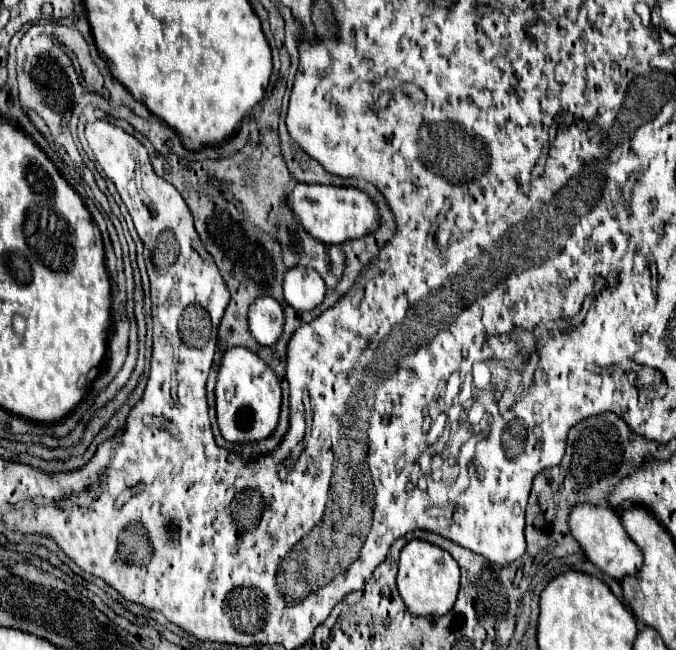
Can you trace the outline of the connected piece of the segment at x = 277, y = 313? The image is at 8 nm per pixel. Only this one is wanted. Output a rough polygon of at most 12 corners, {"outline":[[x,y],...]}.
{"outline":[[273,297],[249,309],[249,327],[261,345],[275,345],[285,313]]}

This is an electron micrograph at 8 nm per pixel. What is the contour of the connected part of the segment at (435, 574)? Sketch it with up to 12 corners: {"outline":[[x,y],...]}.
{"outline":[[413,539],[401,549],[397,589],[415,615],[445,615],[459,565]]}

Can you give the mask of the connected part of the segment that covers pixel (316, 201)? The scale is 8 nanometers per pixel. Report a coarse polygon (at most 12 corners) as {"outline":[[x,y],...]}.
{"outline":[[297,183],[301,225],[321,243],[375,233],[379,209],[357,187]]}

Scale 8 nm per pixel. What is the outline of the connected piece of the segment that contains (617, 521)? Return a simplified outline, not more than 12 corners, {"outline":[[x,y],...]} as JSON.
{"outline":[[577,505],[569,527],[589,561],[621,581],[639,549],[609,507]]}

